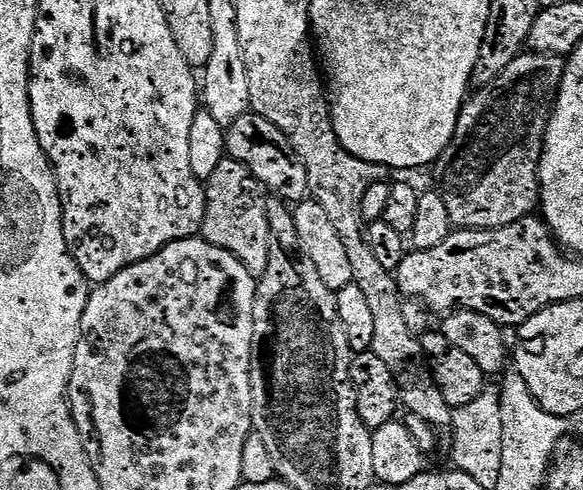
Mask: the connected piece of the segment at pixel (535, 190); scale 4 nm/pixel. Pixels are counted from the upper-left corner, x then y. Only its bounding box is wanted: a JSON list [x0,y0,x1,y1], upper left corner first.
[438,51,556,230]

